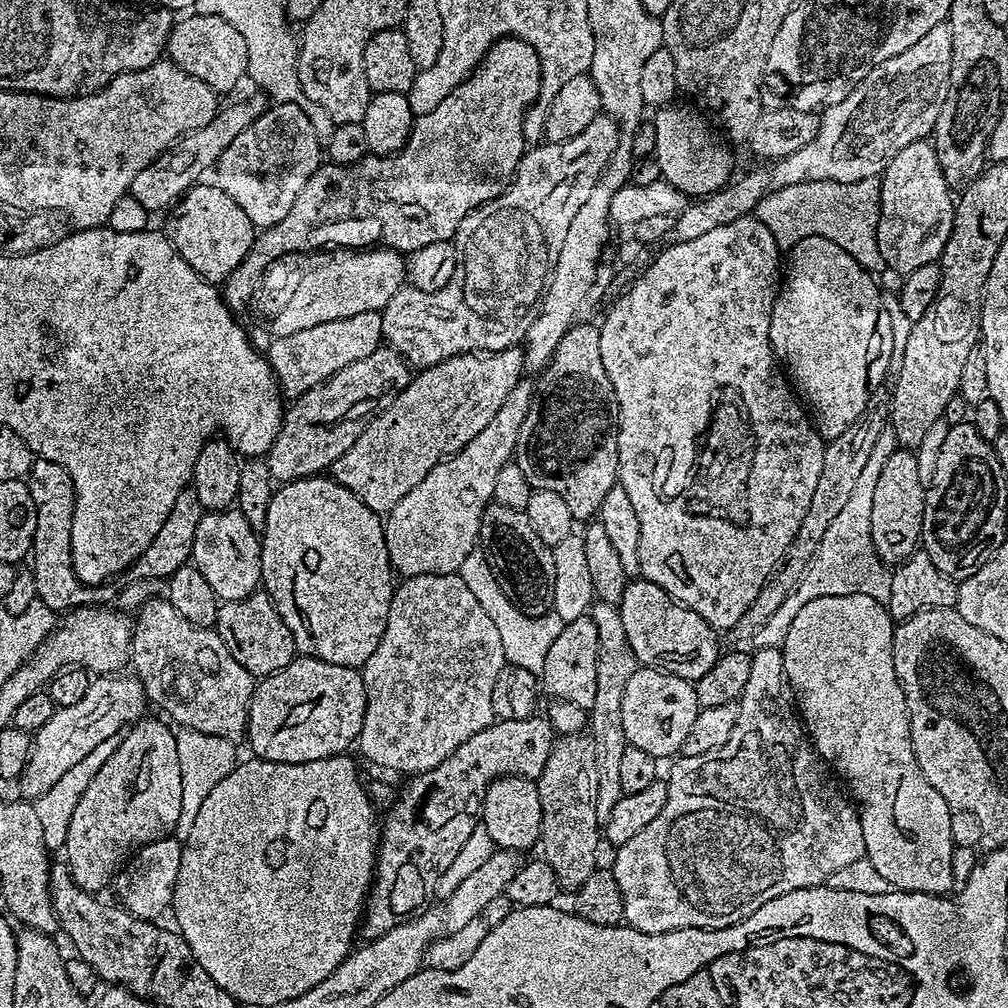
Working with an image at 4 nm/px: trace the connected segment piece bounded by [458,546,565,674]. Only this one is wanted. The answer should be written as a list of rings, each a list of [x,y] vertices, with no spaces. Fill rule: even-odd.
[[[479,546],[470,554],[466,554],[466,562],[462,562],[458,574],[462,582],[466,582],[468,589],[474,593],[474,598],[478,598],[482,610],[490,614],[494,626],[498,626],[505,661],[514,666],[522,666],[522,670],[538,674],[546,662],[546,654],[550,651],[551,644],[557,640],[558,634],[562,634],[564,620],[554,614],[549,615],[547,619],[543,616],[527,616],[525,612],[518,610],[498,586],[498,578],[494,578],[494,570],[490,570],[490,562],[486,562],[486,554]]]

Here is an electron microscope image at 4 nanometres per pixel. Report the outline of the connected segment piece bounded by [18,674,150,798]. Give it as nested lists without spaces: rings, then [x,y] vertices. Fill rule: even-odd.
[[[109,674],[96,676],[90,690],[74,706],[57,708],[56,713],[31,737],[31,752],[18,779],[19,795],[24,798],[45,796],[70,770],[70,766],[78,766],[94,746],[107,740],[116,740],[129,726],[145,715],[144,707],[149,707],[150,701],[144,692],[142,682],[135,675]]]

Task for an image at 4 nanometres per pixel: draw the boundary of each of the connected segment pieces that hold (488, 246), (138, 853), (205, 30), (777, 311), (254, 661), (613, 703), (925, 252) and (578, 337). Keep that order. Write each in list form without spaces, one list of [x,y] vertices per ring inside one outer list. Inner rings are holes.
[[[601,114],[598,118],[594,118],[594,122],[590,122],[590,126],[586,126],[586,130],[582,130],[582,134],[578,134],[578,138],[570,138],[561,144],[540,142],[537,148],[529,147],[520,160],[520,165],[511,184],[504,189],[502,195],[486,202],[480,208],[472,209],[462,222],[458,233],[460,271],[456,279],[451,280],[442,290],[434,290],[433,292],[418,290],[411,286],[405,286],[396,291],[394,298],[390,298],[388,305],[380,312],[384,340],[395,348],[413,369],[429,368],[446,358],[461,356],[463,352],[501,352],[507,348],[515,348],[523,341],[526,330],[530,330],[534,318],[538,318],[540,313],[540,301],[544,299],[544,292],[552,278],[554,266],[558,266],[558,254],[561,253],[562,246],[565,245],[566,234],[570,231],[570,222],[574,222],[574,214],[578,214],[578,210],[582,210],[582,206],[586,206],[586,198],[590,198],[590,190],[594,190],[594,186],[600,182],[600,175],[607,168],[608,163],[612,161],[612,156],[621,147],[620,132],[622,133],[621,125],[617,124],[611,116]]]
[[[175,835],[163,836],[161,840],[136,849],[114,880],[114,889],[120,895],[119,903],[122,907],[143,920],[159,921],[159,916],[172,907],[172,895],[178,882],[178,866],[182,866],[183,849],[183,843]]]
[[[188,14],[183,18],[185,20],[177,19],[172,25],[172,33],[166,49],[167,59],[171,60],[173,64],[177,64],[182,70],[186,70],[186,74],[206,82],[206,86],[210,86],[217,94],[230,91],[240,79],[243,81],[247,77],[246,38],[242,38],[242,34],[238,34],[238,30],[234,30],[234,26],[230,26],[230,22],[226,22],[217,16],[199,14]]]
[[[807,236],[791,248],[790,256],[792,261],[787,261],[786,275],[772,307],[772,348],[803,403],[814,416],[816,411],[814,423],[820,435],[830,442],[863,414],[874,389],[885,383],[888,367],[893,367],[892,316],[880,305],[880,288],[872,281],[873,273],[834,242],[821,236]]]
[[[263,590],[252,592],[241,600],[223,601],[216,615],[214,631],[220,635],[222,642],[226,642],[226,650],[230,650],[230,654],[234,654],[234,658],[238,658],[238,662],[242,662],[244,669],[254,678],[263,678],[290,666],[290,662],[298,655],[294,638],[286,622],[282,622],[282,614],[278,614],[274,602]]]
[[[596,600],[590,609],[594,626],[598,626],[598,678],[594,690],[594,706],[590,709],[590,735],[594,742],[594,758],[598,758],[598,798],[596,799],[596,819],[607,822],[614,806],[618,806],[622,790],[622,750],[629,746],[626,734],[622,730],[622,693],[626,690],[626,682],[630,682],[630,674],[638,667],[634,650],[630,650],[630,641],[626,638],[626,630],[622,626],[622,614],[619,607],[610,602]]]
[[[923,139],[910,142],[906,150],[898,150],[898,154],[894,154],[892,161],[884,168],[880,185],[880,217],[876,237],[885,265],[900,272],[899,274],[907,274],[918,270],[918,266],[937,263],[954,226],[956,205],[953,189],[949,188],[940,169],[935,147],[927,139]]]
[[[577,322],[572,329],[558,342],[558,350],[552,361],[543,372],[539,373],[538,383],[534,388],[532,405],[526,414],[526,422],[522,422],[522,430],[518,434],[514,463],[522,466],[522,474],[526,474],[526,482],[530,482],[533,490],[554,490],[570,506],[573,521],[588,522],[599,513],[602,498],[610,494],[610,490],[618,482],[618,402],[614,394],[614,386],[610,386],[610,374],[606,374],[606,366],[602,366],[602,342],[600,329],[594,323]]]

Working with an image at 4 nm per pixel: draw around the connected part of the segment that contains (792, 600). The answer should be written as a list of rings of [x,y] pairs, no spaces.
[[[885,430],[874,442],[874,450],[870,450],[870,458],[866,466],[858,474],[858,486],[854,486],[854,494],[842,506],[838,518],[830,522],[830,530],[822,538],[822,546],[814,554],[810,566],[804,572],[804,577],[798,582],[798,586],[770,614],[766,626],[754,634],[751,643],[756,648],[780,648],[784,643],[786,634],[790,630],[790,622],[798,615],[798,610],[806,606],[806,602],[814,602],[814,598],[830,598],[831,596],[845,596],[846,594],[866,594],[870,598],[887,602],[890,598],[890,582],[892,572],[889,565],[881,560],[872,541],[870,528],[870,508],[874,506],[874,486],[878,483],[878,474],[882,474],[882,466],[886,466],[886,458],[897,451],[896,433]]]

